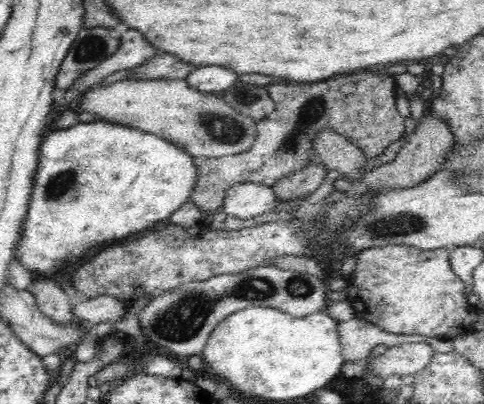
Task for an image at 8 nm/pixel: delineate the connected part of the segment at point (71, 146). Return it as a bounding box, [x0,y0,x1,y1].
[16,120,199,278]

